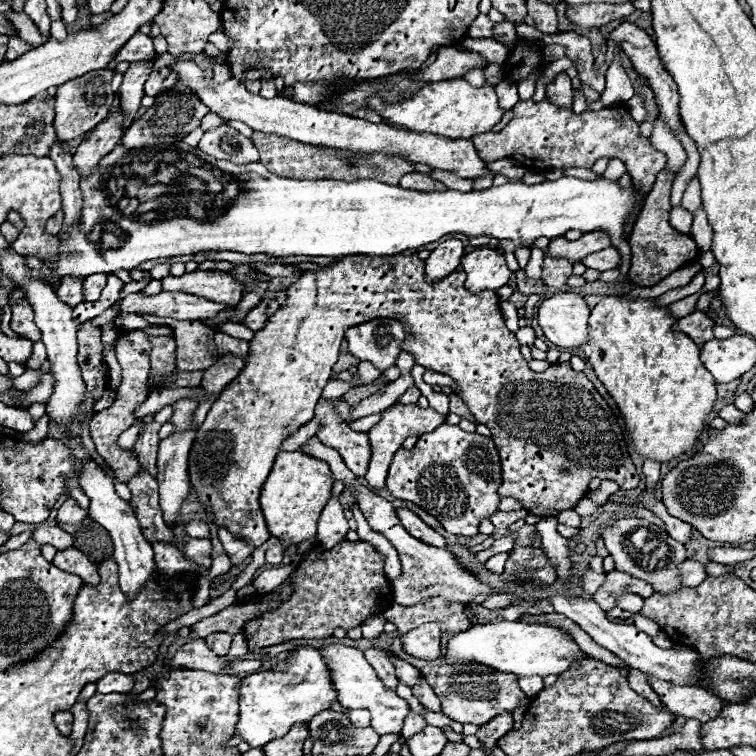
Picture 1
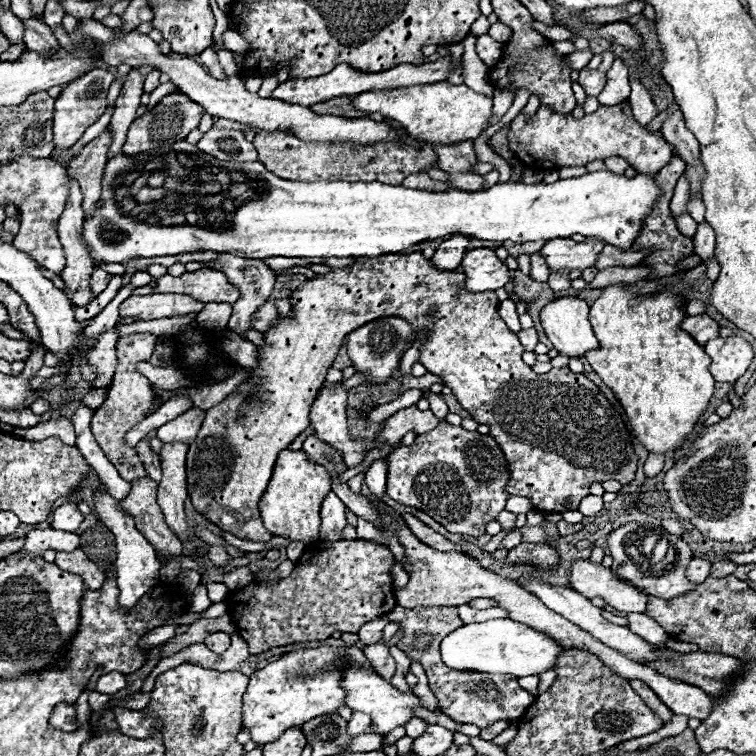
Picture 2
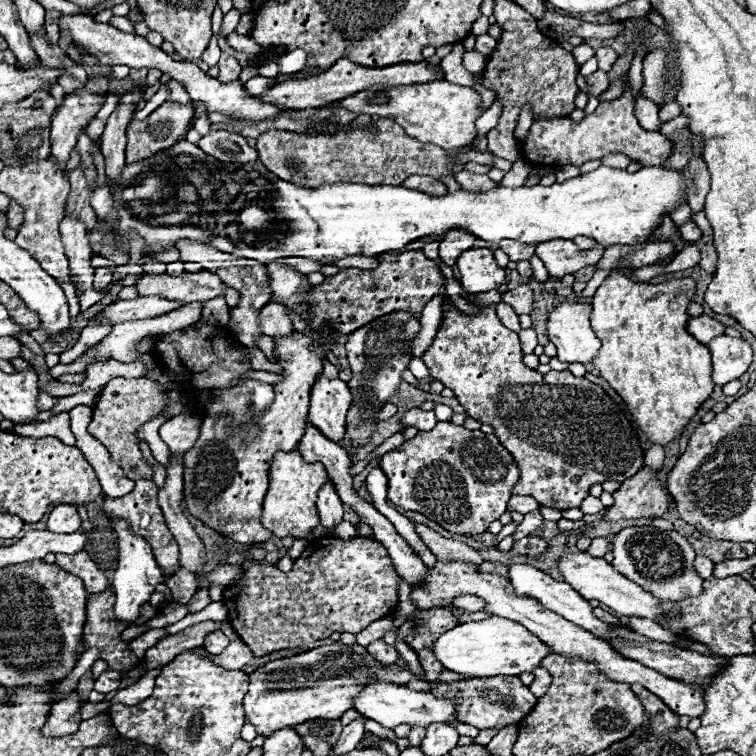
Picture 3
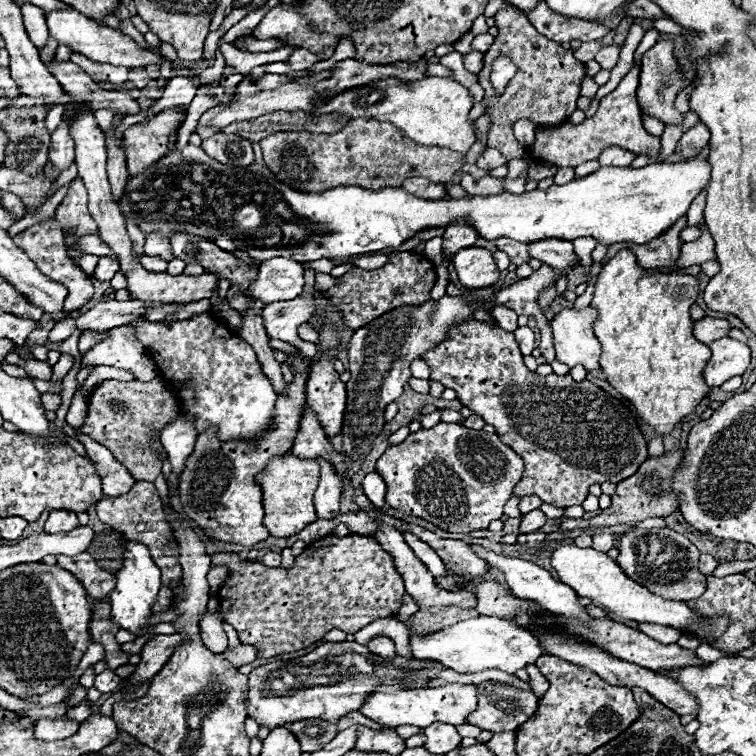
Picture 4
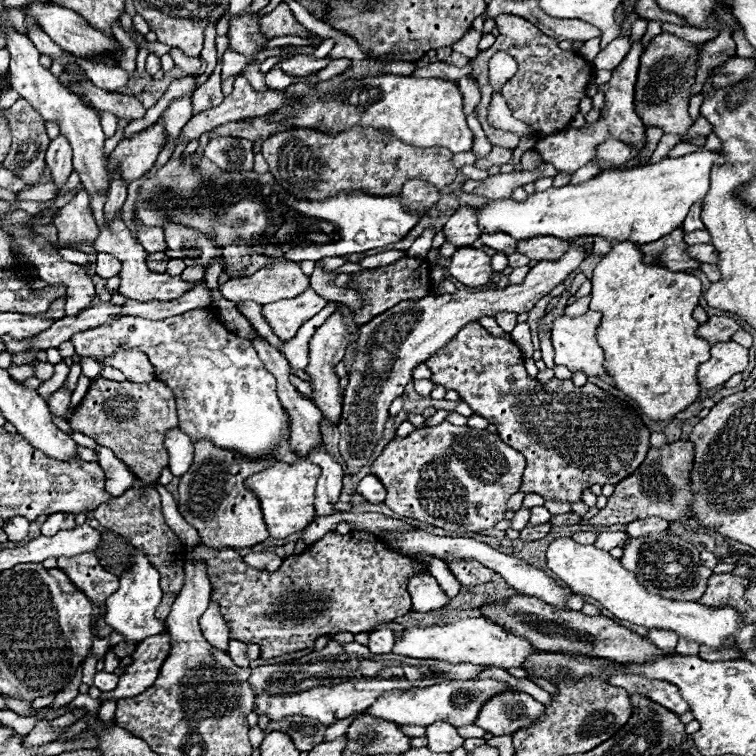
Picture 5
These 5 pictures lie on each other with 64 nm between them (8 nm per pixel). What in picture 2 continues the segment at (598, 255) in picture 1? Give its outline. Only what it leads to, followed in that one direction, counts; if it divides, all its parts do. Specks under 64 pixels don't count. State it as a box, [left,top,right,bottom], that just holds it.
[594,246,650,270]

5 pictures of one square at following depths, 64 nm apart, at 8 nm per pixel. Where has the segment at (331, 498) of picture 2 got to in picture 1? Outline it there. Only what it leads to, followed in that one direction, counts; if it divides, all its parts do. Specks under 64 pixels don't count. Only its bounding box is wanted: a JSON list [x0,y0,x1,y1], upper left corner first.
[318,498,350,548]

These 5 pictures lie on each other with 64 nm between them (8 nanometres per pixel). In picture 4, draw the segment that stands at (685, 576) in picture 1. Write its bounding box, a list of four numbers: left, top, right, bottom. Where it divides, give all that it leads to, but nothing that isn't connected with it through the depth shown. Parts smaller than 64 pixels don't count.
[698,554,718,576]

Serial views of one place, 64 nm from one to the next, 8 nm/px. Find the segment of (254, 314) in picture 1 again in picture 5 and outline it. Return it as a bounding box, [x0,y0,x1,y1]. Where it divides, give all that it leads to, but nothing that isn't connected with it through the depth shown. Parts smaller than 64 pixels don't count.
[262,288,326,342]

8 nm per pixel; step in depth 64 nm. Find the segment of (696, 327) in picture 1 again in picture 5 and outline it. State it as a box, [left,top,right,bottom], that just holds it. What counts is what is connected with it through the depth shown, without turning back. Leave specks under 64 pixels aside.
[698,316,742,344]

